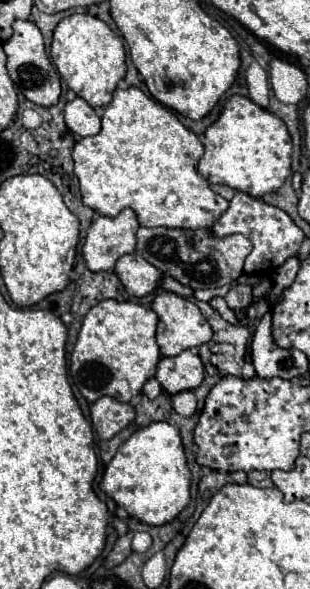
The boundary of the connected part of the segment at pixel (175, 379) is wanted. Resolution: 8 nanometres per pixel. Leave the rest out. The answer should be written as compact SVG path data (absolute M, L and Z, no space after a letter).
M191 350L181 352L173 358L161 358L157 364L155 378L167 394L179 394L185 390L195 390L203 382L203 362Z

